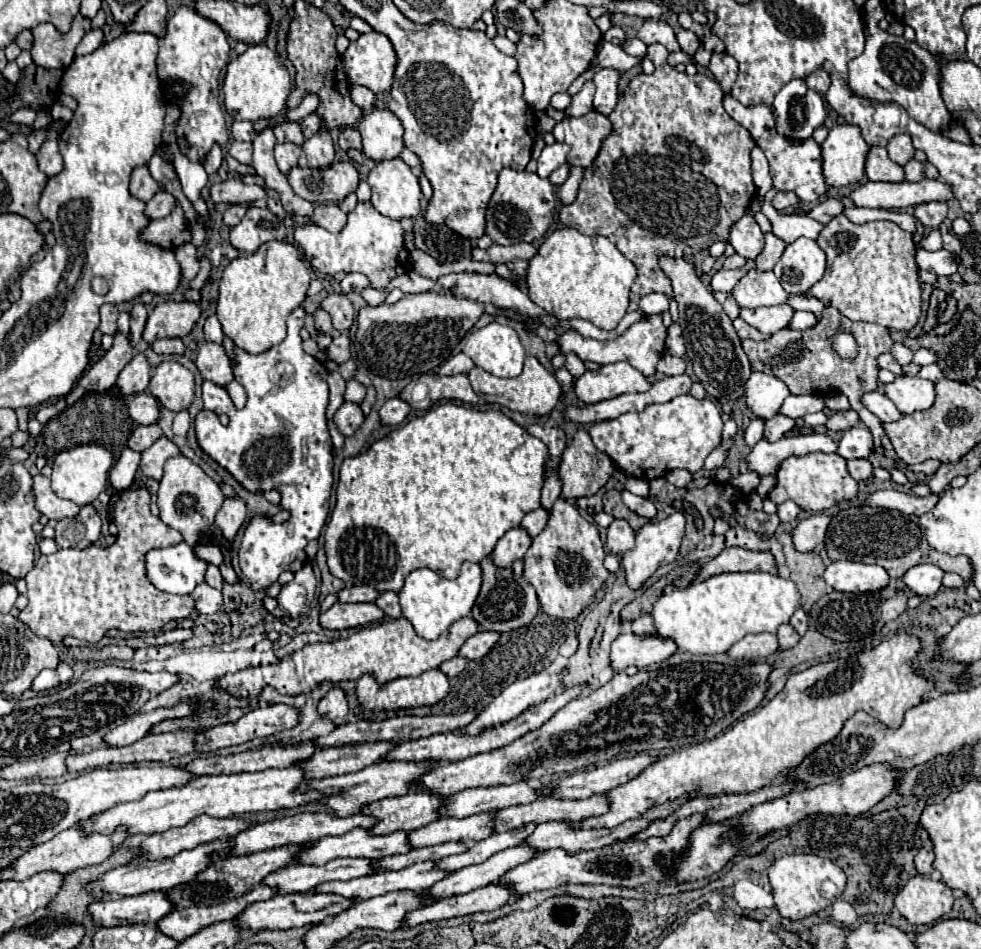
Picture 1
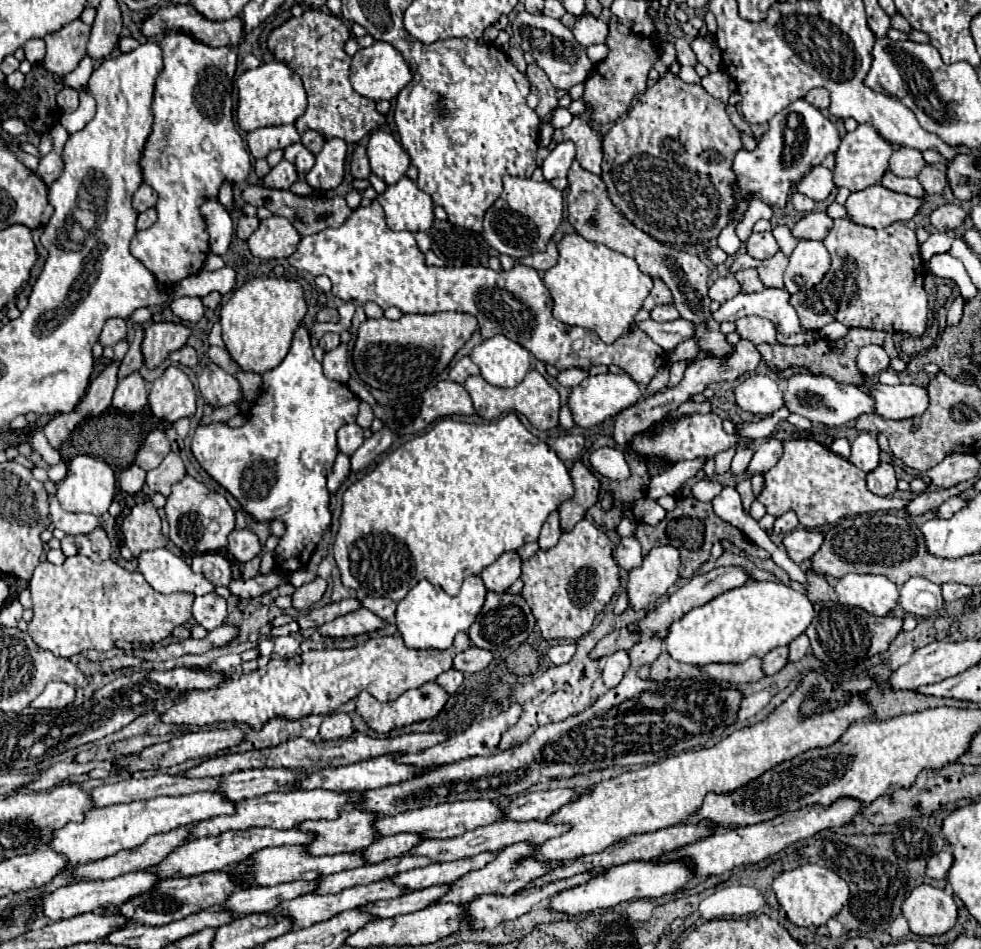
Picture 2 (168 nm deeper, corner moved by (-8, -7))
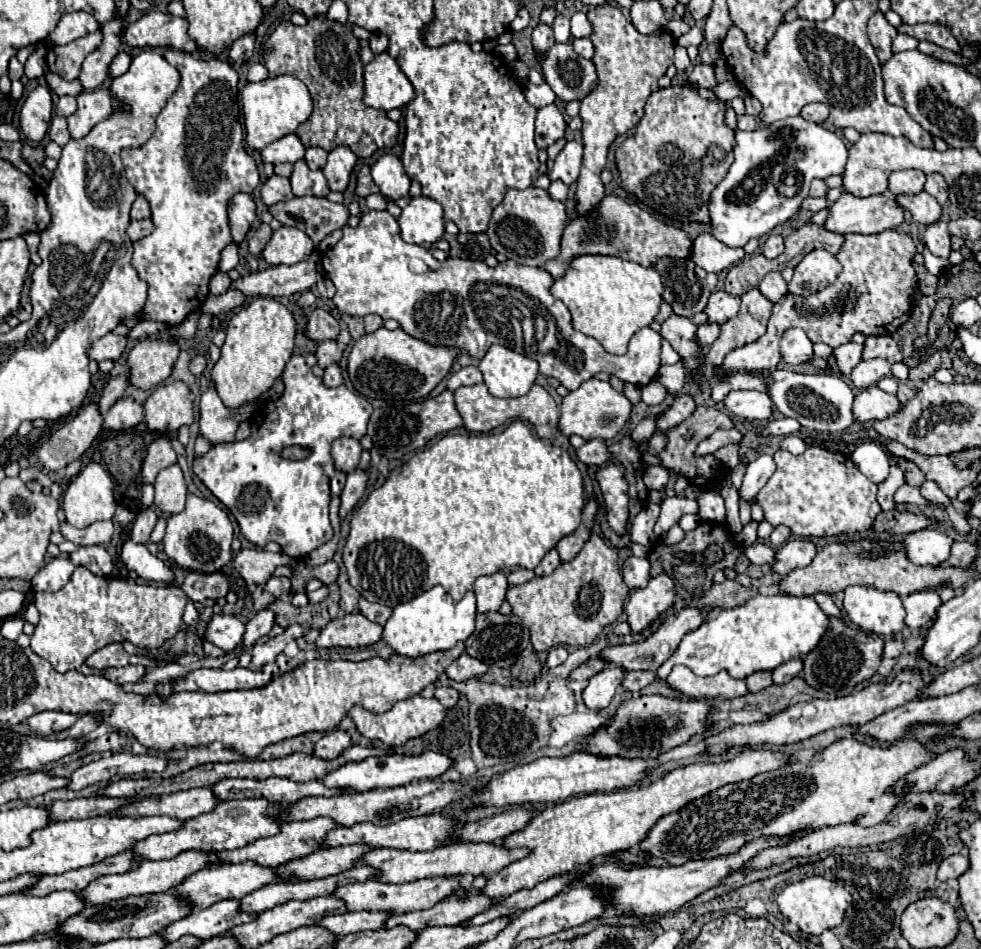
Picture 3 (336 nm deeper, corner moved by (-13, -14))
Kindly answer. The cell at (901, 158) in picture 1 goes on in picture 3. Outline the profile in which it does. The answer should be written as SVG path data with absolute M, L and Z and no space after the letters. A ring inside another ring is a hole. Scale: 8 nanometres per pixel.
M896 170L888 178L888 190L894 196L900 194L918 194L924 190L926 174L920 170Z

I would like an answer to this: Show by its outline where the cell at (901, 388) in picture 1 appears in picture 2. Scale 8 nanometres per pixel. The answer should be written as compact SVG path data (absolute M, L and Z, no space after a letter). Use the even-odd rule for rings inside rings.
M873 385L869 387L869 395L875 399L877 415L885 419L911 419L921 417L927 411L929 397L927 389L921 385Z

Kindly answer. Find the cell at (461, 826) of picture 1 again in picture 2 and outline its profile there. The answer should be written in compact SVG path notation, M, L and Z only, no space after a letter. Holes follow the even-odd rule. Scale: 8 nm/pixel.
M397 833L391 837L379 837L373 845L369 845L363 855L369 863L381 863L391 857L407 855L415 845L419 845L423 837L415 837L415 833Z

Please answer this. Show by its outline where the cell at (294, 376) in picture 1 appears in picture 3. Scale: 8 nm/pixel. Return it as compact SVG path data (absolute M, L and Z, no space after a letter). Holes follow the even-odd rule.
M292 356L286 370L284 370L284 394L272 402L264 404L256 412L256 420L252 426L252 434L236 444L216 444L210 448L208 454L194 460L194 474L202 480L202 484L232 512L236 518L242 536L262 548L268 542L278 542L282 550L294 558L302 560L312 550L320 548L328 540L332 540L334 530L328 518L328 504L330 504L330 476L336 474L330 456L330 444L336 438L352 436L362 438L366 434L366 424L372 414L372 406L364 396L352 394L346 386L326 388L318 376L306 366L304 356ZM298 442L306 442L312 454L306 460L292 462L282 458L282 450L286 446L294 446Z

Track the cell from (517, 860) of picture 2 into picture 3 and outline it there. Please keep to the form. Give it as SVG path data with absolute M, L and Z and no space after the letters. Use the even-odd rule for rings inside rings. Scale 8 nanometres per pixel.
M478 876L474 880L474 892L470 892L464 898L458 898L456 894L448 896L446 900L442 900L440 904L434 904L432 908L420 910L420 912L408 912L408 914L392 914L386 920L386 928L394 928L394 926L408 926L414 932L420 932L420 928L426 926L458 926L464 920L484 912L486 908L490 908L492 904L496 904L494 900L490 900L488 896L484 896L480 890L486 884L486 876Z

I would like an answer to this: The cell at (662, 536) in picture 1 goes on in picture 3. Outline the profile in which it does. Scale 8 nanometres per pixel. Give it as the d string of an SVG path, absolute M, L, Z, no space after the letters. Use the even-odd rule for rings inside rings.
M666 574L650 578L646 588L632 590L626 602L628 624L634 634L646 630L662 612L674 604L674 582Z

